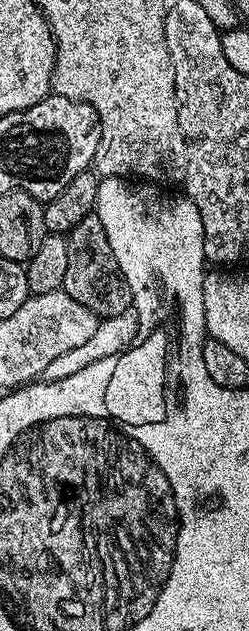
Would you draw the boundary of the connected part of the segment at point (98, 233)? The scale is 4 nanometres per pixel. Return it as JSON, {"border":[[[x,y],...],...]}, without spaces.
{"border":[[[96,212],[89,213],[87,219],[75,223],[75,227],[65,237],[67,243],[67,275],[63,275],[63,291],[71,295],[83,307],[87,307],[98,318],[114,317],[122,309],[134,304],[133,292],[127,287],[125,276],[121,274],[119,263],[105,238],[103,223],[99,223]]]}

